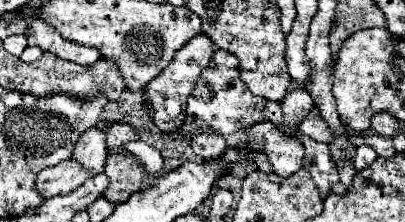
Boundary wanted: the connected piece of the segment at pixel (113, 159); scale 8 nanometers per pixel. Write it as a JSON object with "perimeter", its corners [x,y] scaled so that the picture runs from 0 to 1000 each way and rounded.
{"perimeter":[[[279,685],[264,703],[259,784],[269,793],[269,847],[259,856],[259,883],[279,919],[309,910],[328,865],[348,856],[358,757],[343,730],[343,712],[304,685]]]}

